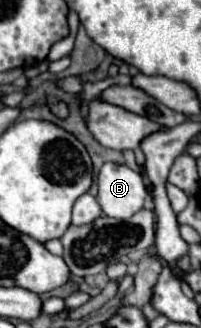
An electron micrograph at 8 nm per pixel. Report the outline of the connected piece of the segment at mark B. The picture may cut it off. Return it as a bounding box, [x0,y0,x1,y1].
[96,163,148,219]

